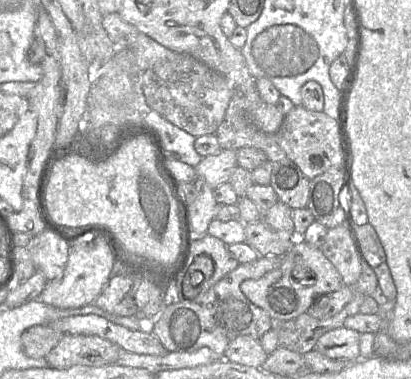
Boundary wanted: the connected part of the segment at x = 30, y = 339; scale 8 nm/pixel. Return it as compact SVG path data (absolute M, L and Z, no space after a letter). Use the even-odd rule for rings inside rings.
M50 324L35 325L21 336L22 347L28 357L45 358L62 338L62 333Z

